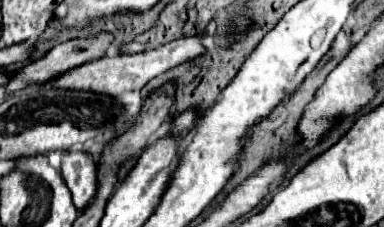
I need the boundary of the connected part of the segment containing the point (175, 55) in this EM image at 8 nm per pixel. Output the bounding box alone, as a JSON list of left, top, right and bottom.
[52,36,206,96]

